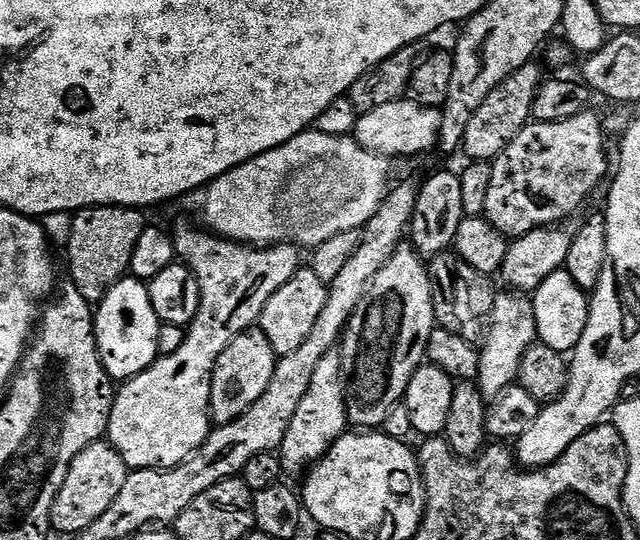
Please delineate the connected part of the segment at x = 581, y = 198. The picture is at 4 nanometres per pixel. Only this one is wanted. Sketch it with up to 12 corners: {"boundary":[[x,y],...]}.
{"boundary":[[588,109],[530,122],[491,163],[483,215],[562,224],[608,178]]}

